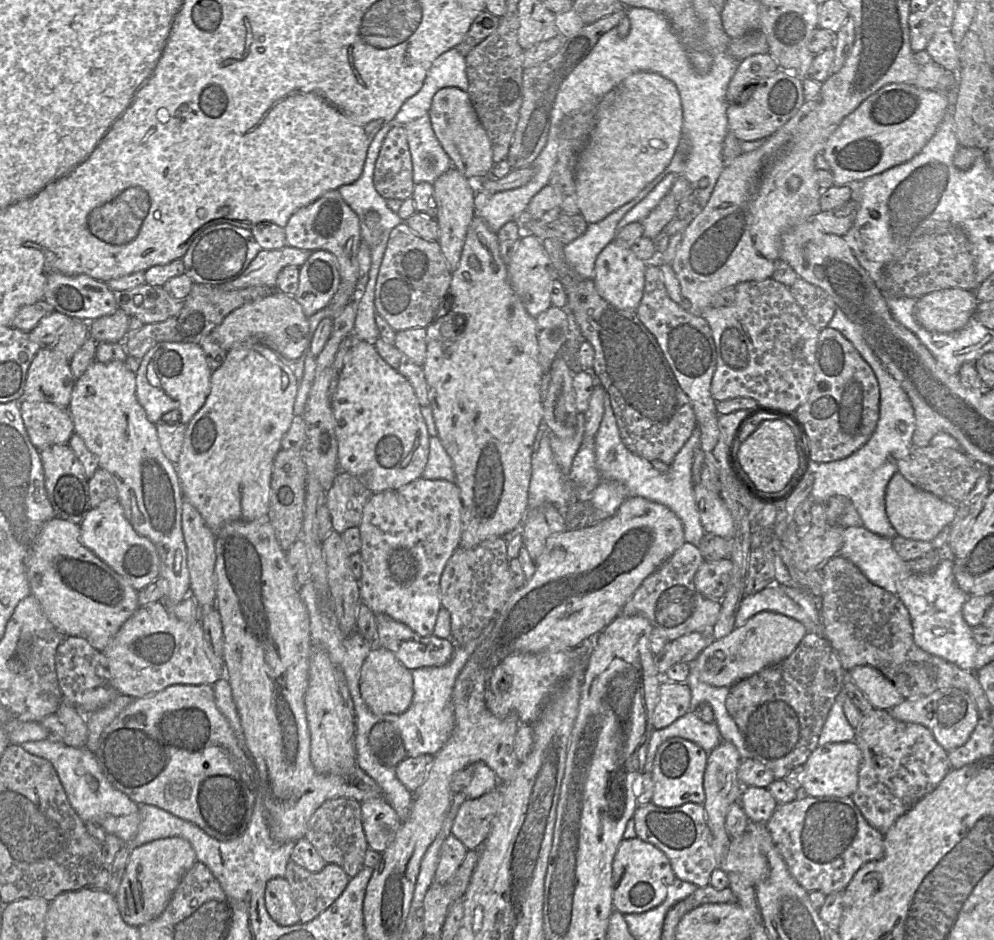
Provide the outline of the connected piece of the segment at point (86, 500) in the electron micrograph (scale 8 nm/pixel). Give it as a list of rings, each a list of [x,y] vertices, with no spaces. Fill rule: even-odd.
[[[68,444],[49,445],[40,449],[44,470],[45,488],[55,515],[63,520],[79,524],[90,508],[90,496],[85,470]]]

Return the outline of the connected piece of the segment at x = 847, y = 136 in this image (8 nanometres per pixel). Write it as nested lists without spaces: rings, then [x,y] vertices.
[[[892,83],[880,88],[842,120],[824,146],[822,155],[829,164],[835,185],[850,185],[912,159],[935,134],[949,105],[950,97],[946,92],[915,84]]]

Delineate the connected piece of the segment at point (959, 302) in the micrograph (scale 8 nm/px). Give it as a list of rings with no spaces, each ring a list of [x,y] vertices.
[[[961,288],[938,290],[917,299],[914,317],[929,331],[950,333],[966,326],[978,303],[974,291]]]

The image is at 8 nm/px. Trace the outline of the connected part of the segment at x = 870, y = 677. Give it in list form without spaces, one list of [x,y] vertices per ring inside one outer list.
[[[856,666],[848,674],[874,708],[889,711],[905,699],[894,684],[876,668]]]

